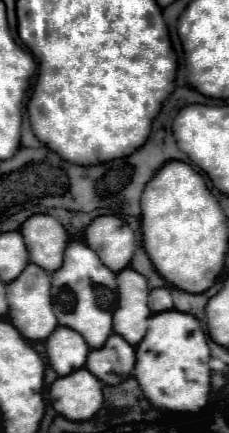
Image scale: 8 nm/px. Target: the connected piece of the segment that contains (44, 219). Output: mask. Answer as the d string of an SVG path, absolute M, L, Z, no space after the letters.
M34 215L26 219L20 229L28 253L30 263L54 273L62 267L62 255L68 245L68 233L62 223L50 215Z

